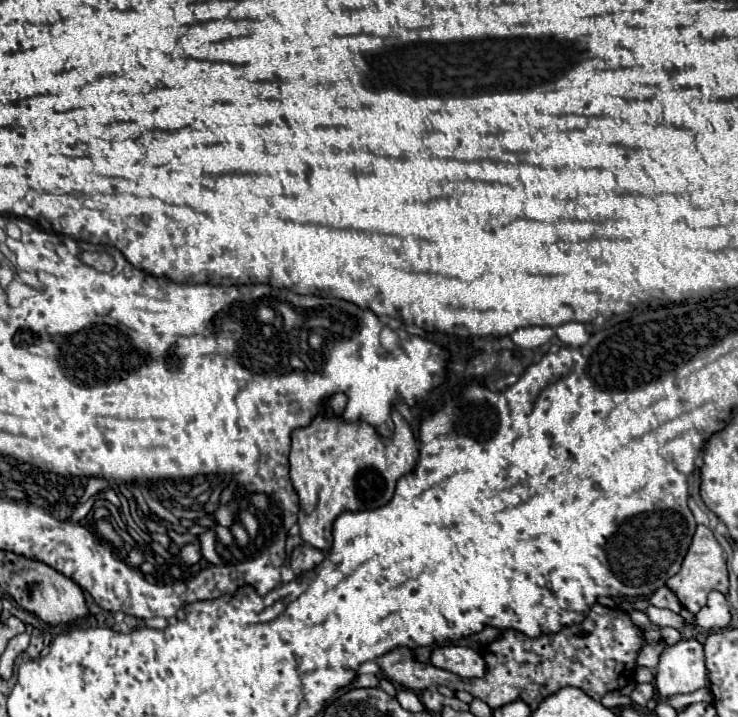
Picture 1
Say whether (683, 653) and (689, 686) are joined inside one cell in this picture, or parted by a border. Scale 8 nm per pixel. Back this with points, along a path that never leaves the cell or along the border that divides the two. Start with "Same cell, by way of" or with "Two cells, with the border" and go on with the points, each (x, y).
Same cell, by way of (685, 670)

